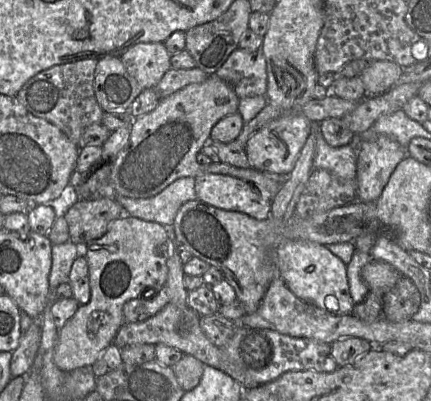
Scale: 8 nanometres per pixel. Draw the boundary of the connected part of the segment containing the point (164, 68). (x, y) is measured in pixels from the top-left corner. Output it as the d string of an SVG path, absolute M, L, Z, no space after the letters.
M142 42L120 54L129 75L144 89L154 88L171 69L171 55L163 42Z

